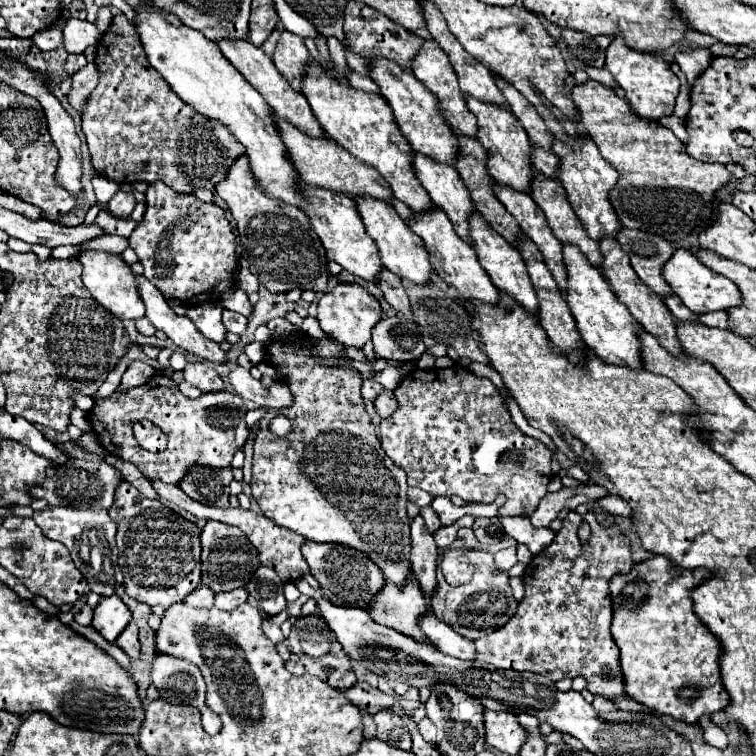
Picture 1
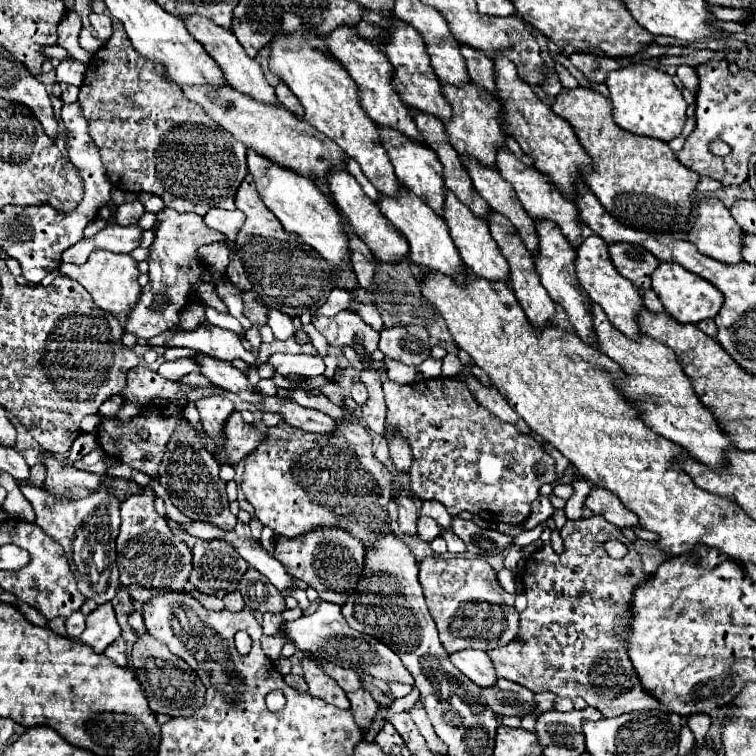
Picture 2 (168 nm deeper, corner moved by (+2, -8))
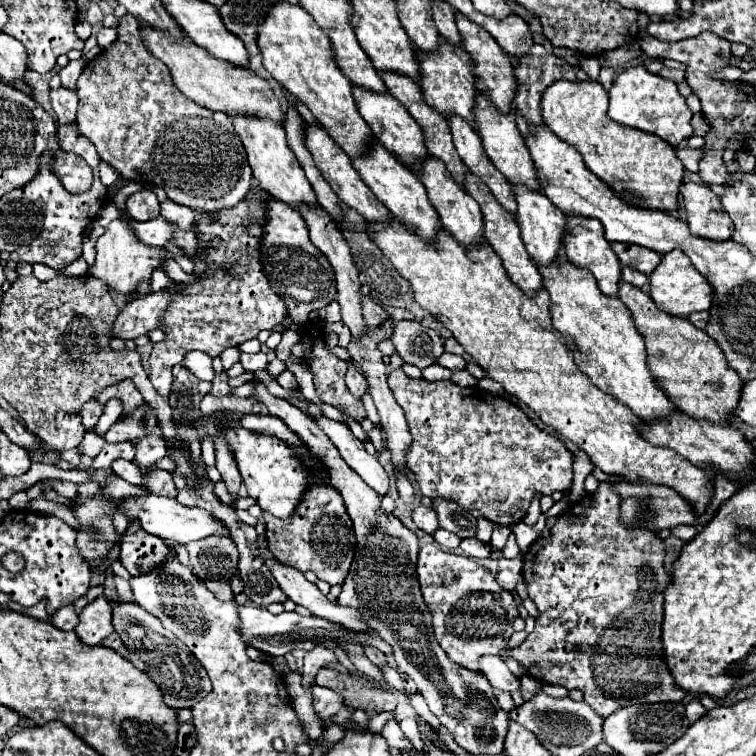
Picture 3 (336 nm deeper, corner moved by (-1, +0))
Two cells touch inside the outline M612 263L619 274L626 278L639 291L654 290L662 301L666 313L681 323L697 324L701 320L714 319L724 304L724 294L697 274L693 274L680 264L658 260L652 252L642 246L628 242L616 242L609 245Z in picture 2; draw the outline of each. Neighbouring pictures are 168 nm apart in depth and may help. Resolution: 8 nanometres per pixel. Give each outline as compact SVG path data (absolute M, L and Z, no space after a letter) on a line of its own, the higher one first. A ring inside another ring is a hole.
M628 242L609 245L612 263L619 274L626 278L639 291L651 290L651 276L658 268L658 260L652 252L642 246Z
M661 261L651 276L651 289L658 294L666 313L681 323L697 324L701 320L714 319L724 304L724 294L697 274L693 274L680 264Z

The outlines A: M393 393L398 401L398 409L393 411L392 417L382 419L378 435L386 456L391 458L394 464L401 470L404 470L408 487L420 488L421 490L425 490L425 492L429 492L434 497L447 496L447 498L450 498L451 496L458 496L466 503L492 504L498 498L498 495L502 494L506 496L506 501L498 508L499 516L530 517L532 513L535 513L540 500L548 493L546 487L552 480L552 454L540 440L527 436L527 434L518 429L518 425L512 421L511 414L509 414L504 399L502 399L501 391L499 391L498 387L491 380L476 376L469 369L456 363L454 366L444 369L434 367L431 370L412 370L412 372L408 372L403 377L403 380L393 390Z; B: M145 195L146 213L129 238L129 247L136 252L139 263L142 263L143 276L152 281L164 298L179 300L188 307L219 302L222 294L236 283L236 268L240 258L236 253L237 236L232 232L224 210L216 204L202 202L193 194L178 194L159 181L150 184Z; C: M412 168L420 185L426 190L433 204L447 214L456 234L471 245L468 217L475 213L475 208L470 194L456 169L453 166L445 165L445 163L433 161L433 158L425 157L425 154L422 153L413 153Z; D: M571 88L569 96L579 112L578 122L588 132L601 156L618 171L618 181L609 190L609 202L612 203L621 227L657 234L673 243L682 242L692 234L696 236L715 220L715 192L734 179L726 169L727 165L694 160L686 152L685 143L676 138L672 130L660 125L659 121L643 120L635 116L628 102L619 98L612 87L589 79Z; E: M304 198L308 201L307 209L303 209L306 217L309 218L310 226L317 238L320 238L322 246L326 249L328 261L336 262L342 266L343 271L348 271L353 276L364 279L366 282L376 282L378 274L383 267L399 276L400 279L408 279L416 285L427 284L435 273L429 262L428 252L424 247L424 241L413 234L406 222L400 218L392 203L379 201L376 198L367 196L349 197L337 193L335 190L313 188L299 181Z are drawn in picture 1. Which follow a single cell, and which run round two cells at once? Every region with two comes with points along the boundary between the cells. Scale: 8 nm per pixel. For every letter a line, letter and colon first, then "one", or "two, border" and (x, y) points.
A: one
B: one
C: one
D: one
E: two, border (353, 197), (365, 233), (374, 242), (383, 266)

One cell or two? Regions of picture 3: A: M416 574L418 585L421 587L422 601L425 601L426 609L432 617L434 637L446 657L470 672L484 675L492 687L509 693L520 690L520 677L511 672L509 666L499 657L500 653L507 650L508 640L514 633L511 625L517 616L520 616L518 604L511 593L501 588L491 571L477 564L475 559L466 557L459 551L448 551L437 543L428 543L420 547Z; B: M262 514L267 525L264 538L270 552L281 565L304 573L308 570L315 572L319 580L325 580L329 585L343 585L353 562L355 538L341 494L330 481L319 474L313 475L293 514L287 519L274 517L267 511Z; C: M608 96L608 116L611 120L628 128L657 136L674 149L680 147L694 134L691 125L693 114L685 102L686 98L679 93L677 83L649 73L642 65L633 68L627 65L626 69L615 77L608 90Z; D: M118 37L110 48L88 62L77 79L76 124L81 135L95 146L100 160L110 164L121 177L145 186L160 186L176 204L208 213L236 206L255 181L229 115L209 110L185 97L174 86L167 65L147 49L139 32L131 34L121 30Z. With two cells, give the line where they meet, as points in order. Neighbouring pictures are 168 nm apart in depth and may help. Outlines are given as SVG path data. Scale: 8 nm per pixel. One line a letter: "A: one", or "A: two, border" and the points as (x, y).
A: two, border (498, 655), (485, 654), (479, 660), (482, 673)
B: one
C: one
D: one

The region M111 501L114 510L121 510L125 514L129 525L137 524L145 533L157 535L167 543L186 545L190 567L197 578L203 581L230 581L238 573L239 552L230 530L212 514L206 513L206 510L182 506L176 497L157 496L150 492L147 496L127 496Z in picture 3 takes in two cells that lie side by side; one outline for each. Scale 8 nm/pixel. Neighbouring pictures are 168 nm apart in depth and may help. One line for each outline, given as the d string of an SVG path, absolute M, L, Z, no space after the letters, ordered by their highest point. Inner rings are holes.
M150 493L147 496L127 496L111 499L114 510L121 510L125 514L129 525L137 524L145 533L157 535L170 544L187 545L192 541L199 541L207 536L231 536L230 530L224 523L206 513L206 510L182 506L176 497L157 496Z
M207 536L186 545L190 567L201 580L230 581L238 573L239 552L232 537Z

